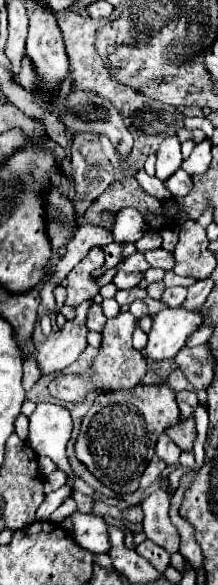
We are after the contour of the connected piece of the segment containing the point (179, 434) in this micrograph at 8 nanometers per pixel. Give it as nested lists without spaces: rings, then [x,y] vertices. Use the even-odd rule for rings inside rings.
[[[195,417],[181,419],[179,423],[175,423],[173,427],[167,429],[167,435],[169,435],[181,449],[191,451],[191,449],[193,449],[193,443],[195,443],[195,437],[197,437],[197,431],[195,431]]]

